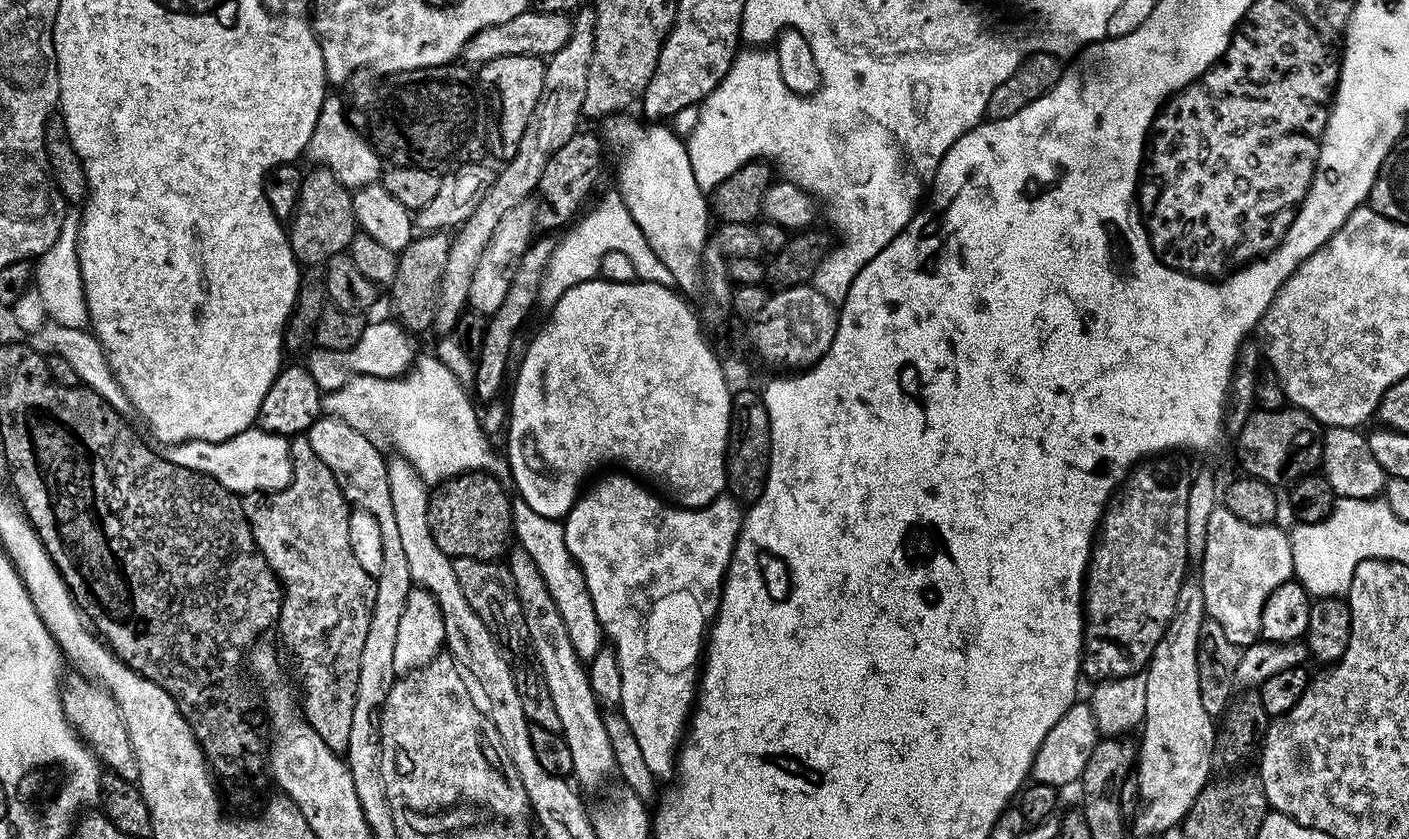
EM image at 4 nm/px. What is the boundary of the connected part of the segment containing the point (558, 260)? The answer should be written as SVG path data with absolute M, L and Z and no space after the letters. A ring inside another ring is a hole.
M612 190L604 196L604 201L593 212L585 211L571 225L568 237L557 243L548 260L548 268L540 283L539 303L545 306L556 304L566 290L578 286L582 282L593 279L600 271L600 263L608 251L624 251L633 260L639 279L649 284L675 285L676 279L670 270L658 258L658 254L642 234L642 230L629 214L624 201L620 199L619 191Z

